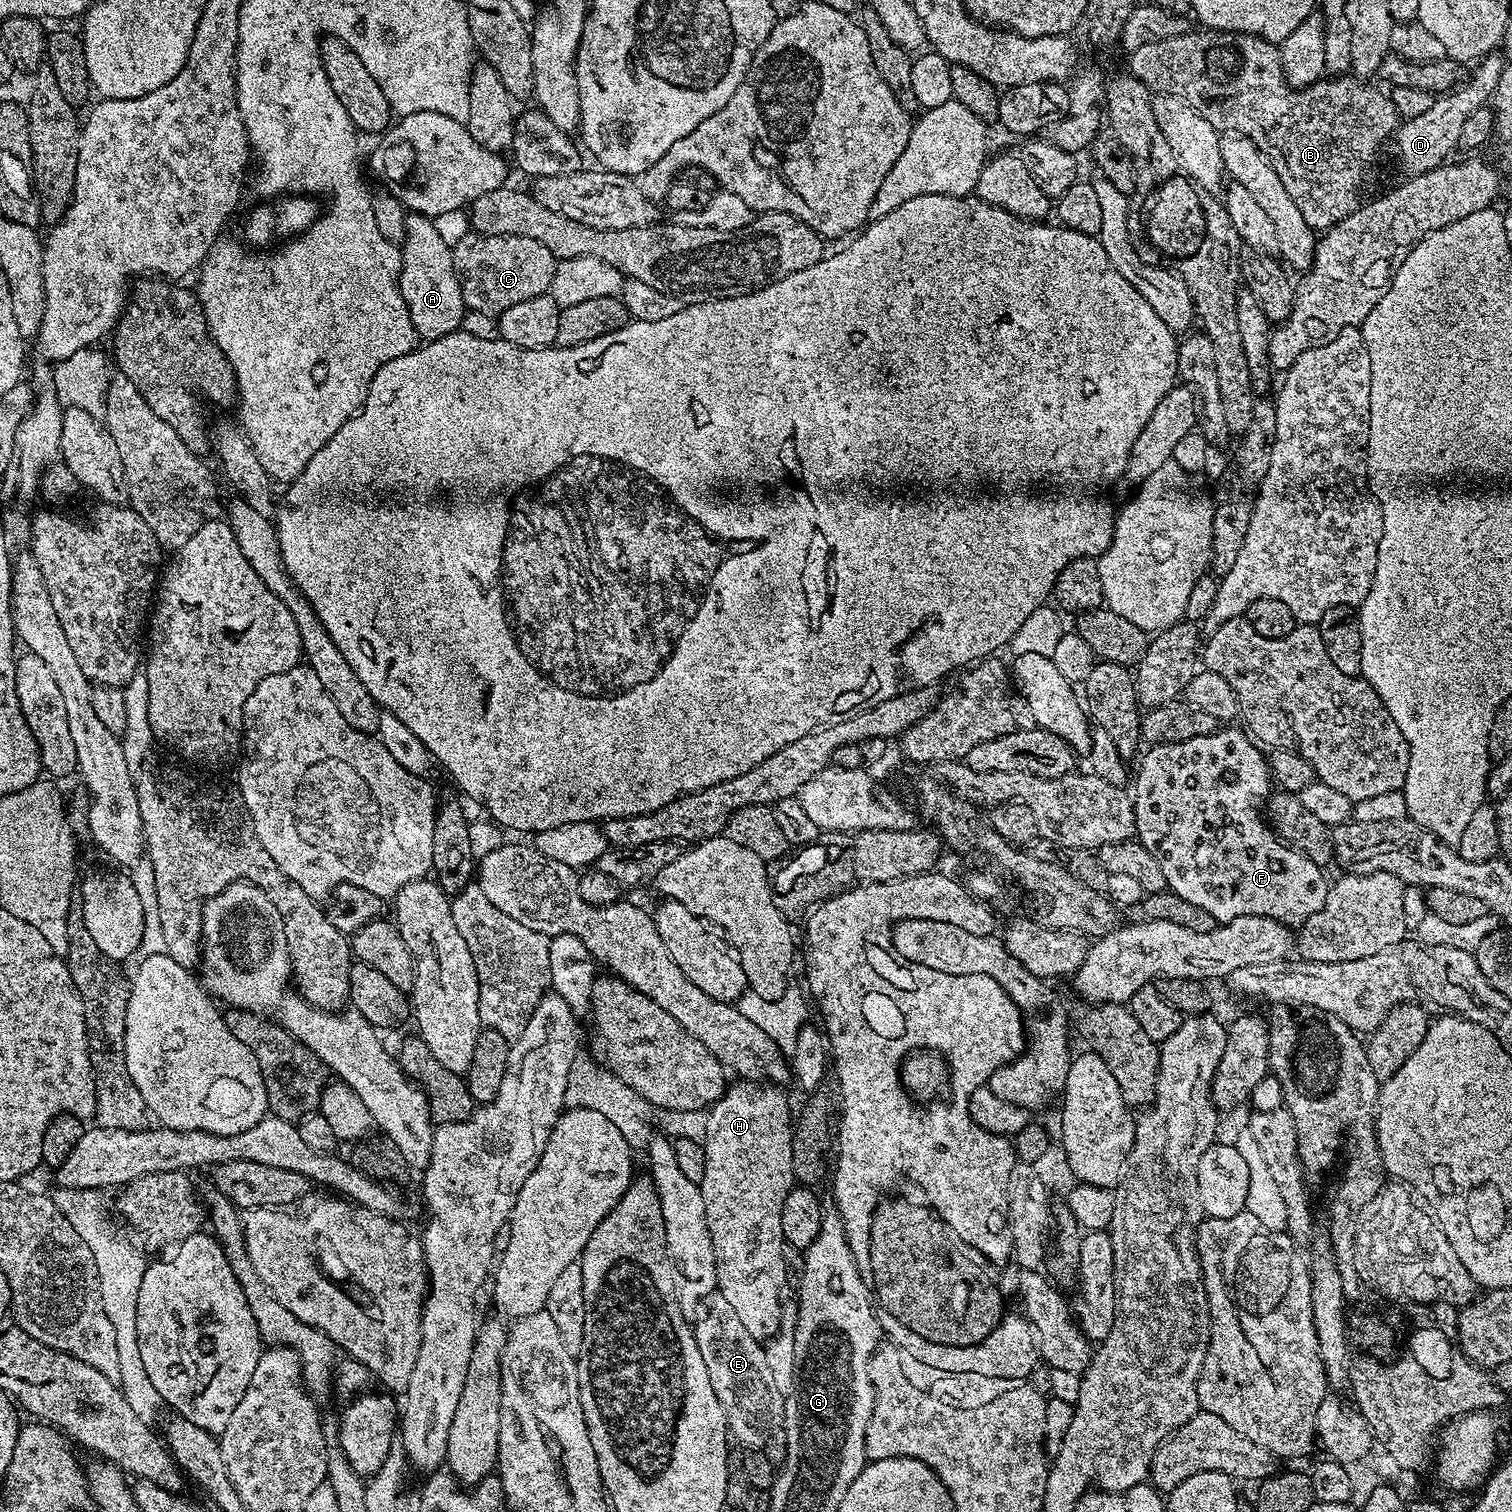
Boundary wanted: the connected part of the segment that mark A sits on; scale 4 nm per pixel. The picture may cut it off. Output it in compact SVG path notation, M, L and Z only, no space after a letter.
M411 213L403 217L405 237L401 241L400 289L403 291L404 301L410 310L411 321L414 322L417 335L423 339L436 339L448 333L457 331L461 327L464 316L464 300L466 293L461 289L460 279L453 269L452 247L448 246L440 236L434 221L429 216Z

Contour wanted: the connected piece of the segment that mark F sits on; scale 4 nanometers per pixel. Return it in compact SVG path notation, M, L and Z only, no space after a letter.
M1234 726L1225 727L1228 728L1225 732L1217 730L1211 732L1209 736L1190 738L1186 742L1178 742L1177 744L1153 744L1147 749L1148 753L1145 754L1144 761L1140 764L1140 773L1137 776L1135 773L1134 776L1134 784L1136 780L1134 803L1136 805L1138 843L1146 846L1146 850L1150 850L1158 858L1158 862L1162 866L1162 874L1166 874L1168 888L1176 895L1186 898L1186 902L1206 910L1206 914L1213 916L1217 922L1227 922L1243 916L1265 916L1266 918L1274 918L1279 924L1299 926L1310 918L1310 914L1318 914L1318 910L1322 910L1328 897L1330 880L1324 877L1326 872L1323 867L1316 865L1303 853L1279 839L1266 823L1265 817L1264 820L1260 817L1260 812L1256 809L1256 799L1263 794L1264 787L1270 784L1268 761L1265 753L1263 751L1260 753L1261 749L1243 731L1240 733L1238 729L1230 727Z

